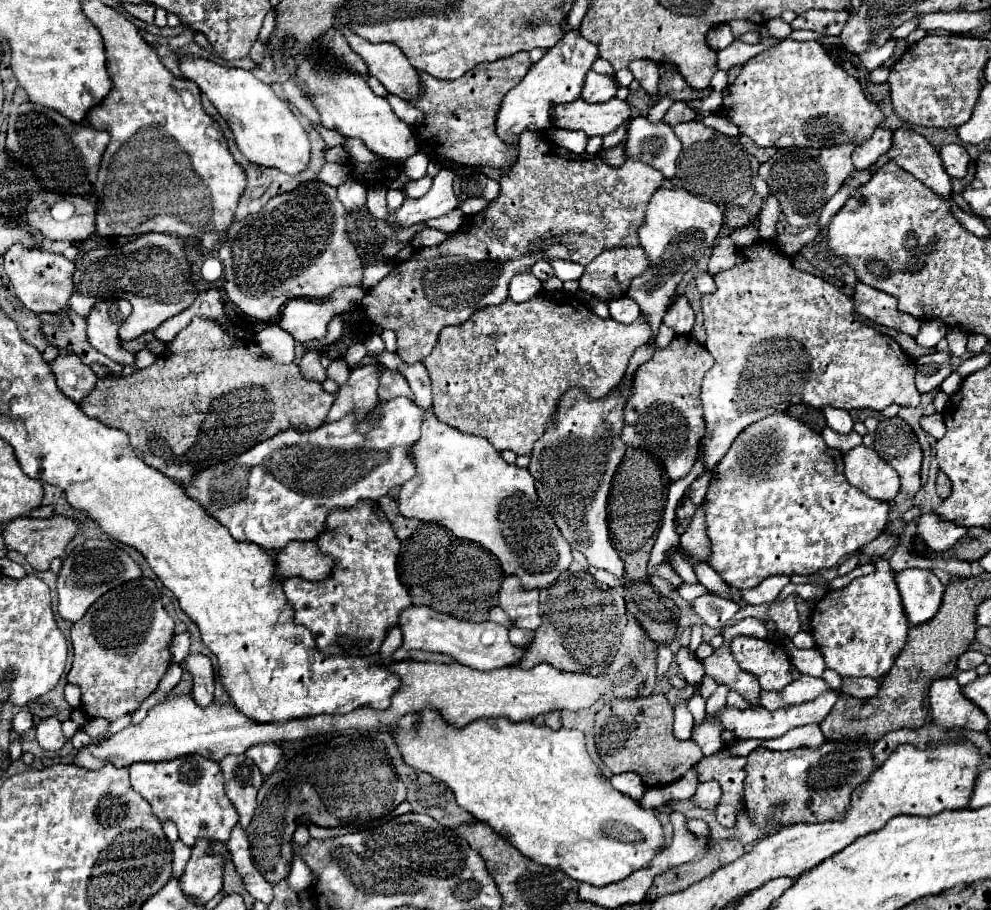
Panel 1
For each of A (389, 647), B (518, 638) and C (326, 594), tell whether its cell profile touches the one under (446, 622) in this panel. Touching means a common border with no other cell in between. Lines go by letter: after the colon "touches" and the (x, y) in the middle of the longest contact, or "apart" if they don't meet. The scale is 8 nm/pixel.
A: touches (402, 635)
B: touches (510, 641)
C: touches (401, 612)

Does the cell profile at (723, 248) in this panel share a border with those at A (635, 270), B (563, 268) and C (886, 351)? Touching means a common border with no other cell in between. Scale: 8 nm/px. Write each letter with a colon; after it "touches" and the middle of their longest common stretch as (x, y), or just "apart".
A: apart
B: apart
C: touches (730, 267)

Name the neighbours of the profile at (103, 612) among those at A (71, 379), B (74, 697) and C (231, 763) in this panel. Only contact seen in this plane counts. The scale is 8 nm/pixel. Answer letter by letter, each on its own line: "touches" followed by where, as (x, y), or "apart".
A: apart
B: touches (79, 691)
C: apart

